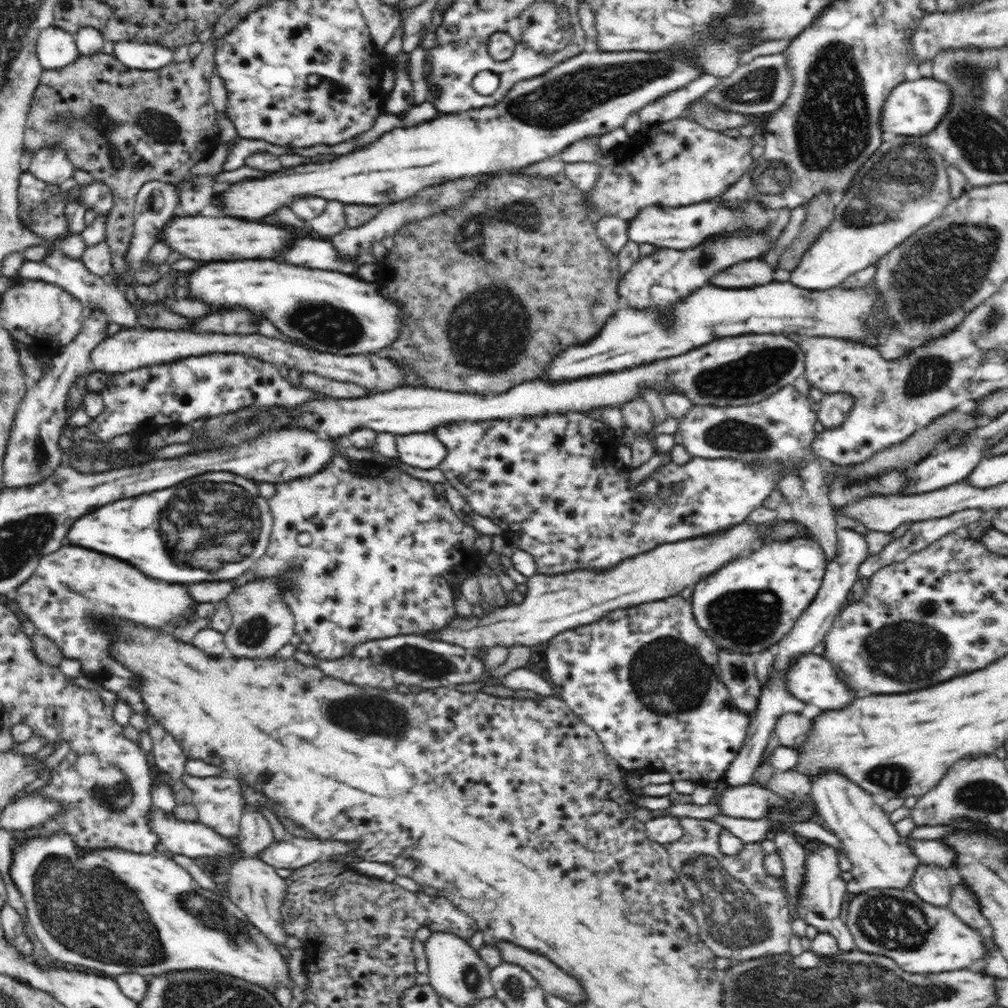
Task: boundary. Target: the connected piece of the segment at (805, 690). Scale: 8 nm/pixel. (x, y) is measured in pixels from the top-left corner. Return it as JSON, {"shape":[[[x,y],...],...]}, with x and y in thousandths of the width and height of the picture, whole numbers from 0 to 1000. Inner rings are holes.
{"shape":[[[796,649],[792,651],[779,667],[779,676],[782,686],[786,691],[800,698],[810,698],[815,704],[825,704],[825,702],[837,702],[845,696],[843,685],[839,683],[837,675],[829,667],[828,661],[816,651],[810,649]]]}

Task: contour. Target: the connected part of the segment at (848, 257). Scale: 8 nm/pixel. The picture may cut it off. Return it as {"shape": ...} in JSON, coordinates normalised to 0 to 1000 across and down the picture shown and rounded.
{"shape":[[[876,132],[874,136],[873,147],[861,157],[861,161],[853,165],[853,171],[849,171],[840,189],[830,196],[828,217],[797,250],[791,265],[784,269],[785,282],[806,289],[834,285],[842,274],[865,264],[875,253],[882,251],[913,225],[931,217],[943,200],[939,162],[924,148],[921,151],[922,148],[914,137],[880,132]]]}

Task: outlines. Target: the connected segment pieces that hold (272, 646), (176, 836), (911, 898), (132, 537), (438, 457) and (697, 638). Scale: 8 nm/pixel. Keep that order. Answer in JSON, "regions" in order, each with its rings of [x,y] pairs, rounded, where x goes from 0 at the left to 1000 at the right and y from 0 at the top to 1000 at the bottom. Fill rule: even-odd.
{"regions":[[[[262,572],[233,583],[225,591],[226,602],[231,611],[228,625],[221,629],[226,650],[249,655],[266,655],[272,653],[274,647],[283,639],[288,638],[293,629],[293,614],[276,583],[278,572]]],[[[152,801],[148,806],[148,818],[158,829],[159,842],[188,851],[200,849],[229,849],[234,840],[227,832],[197,814],[178,813]]],[[[903,881],[861,882],[848,888],[845,895],[841,897],[838,916],[855,944],[885,950],[891,958],[895,958],[895,962],[903,966],[958,961],[961,956],[972,953],[978,943],[986,941],[982,932],[979,931],[979,935],[976,935],[976,929],[971,923],[966,923],[956,917],[955,913],[952,913],[940,901],[927,900],[916,895]]],[[[204,468],[190,478],[185,475],[183,480],[159,488],[115,496],[79,512],[65,534],[69,540],[125,556],[145,571],[163,577],[188,580],[234,574],[264,550],[268,538],[271,512],[266,495],[256,489],[256,483],[252,476],[230,468]],[[173,492],[177,492],[173,498],[177,504],[171,504]],[[159,522],[163,524],[163,540]]],[[[429,429],[392,432],[396,455],[411,464],[434,464],[442,452],[442,443]]],[[[673,589],[657,595],[611,604],[601,611],[595,612],[593,617],[575,620],[573,623],[556,627],[554,631],[544,637],[540,653],[544,658],[541,663],[546,675],[548,675],[550,689],[560,694],[571,710],[575,711],[577,715],[593,727],[602,748],[608,754],[611,754],[615,761],[624,766],[631,764],[659,765],[667,769],[667,774],[688,774],[693,778],[694,776],[712,775],[717,772],[722,760],[732,750],[745,716],[744,710],[730,702],[725,695],[723,686],[715,674],[713,647],[714,644],[708,638],[708,635],[703,633],[700,627],[695,625],[690,618],[686,604],[686,594],[679,594],[677,590]]]]}

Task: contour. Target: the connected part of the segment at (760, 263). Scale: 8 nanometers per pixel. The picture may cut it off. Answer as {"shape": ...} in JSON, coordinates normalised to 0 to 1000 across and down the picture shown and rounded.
{"shape":[[[757,256],[746,257],[711,270],[704,283],[714,286],[746,286],[768,280],[767,273],[766,265]]]}

